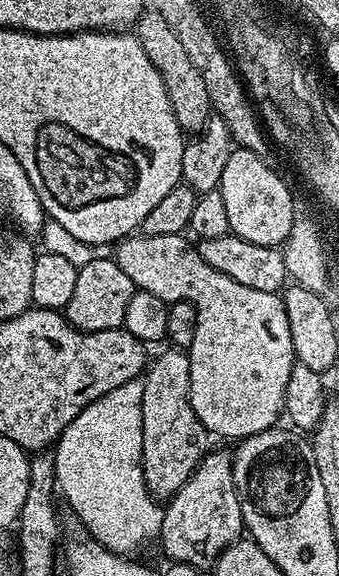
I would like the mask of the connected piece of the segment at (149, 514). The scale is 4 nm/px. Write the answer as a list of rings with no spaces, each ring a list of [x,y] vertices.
[[[132,378],[119,388],[111,388],[99,400],[87,404],[55,443],[52,451],[55,476],[60,493],[65,493],[71,509],[77,513],[76,521],[87,531],[88,537],[112,553],[133,556],[149,541],[156,539],[163,528],[165,515],[162,503],[150,494],[143,472],[143,381]]]

